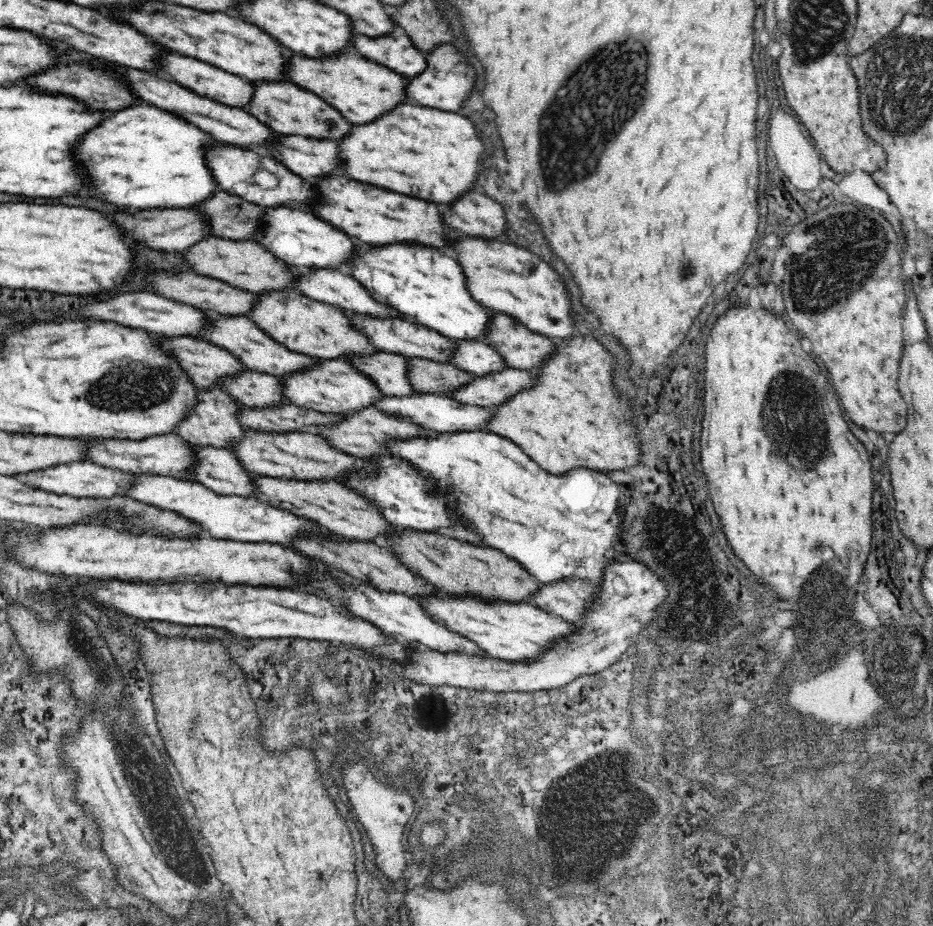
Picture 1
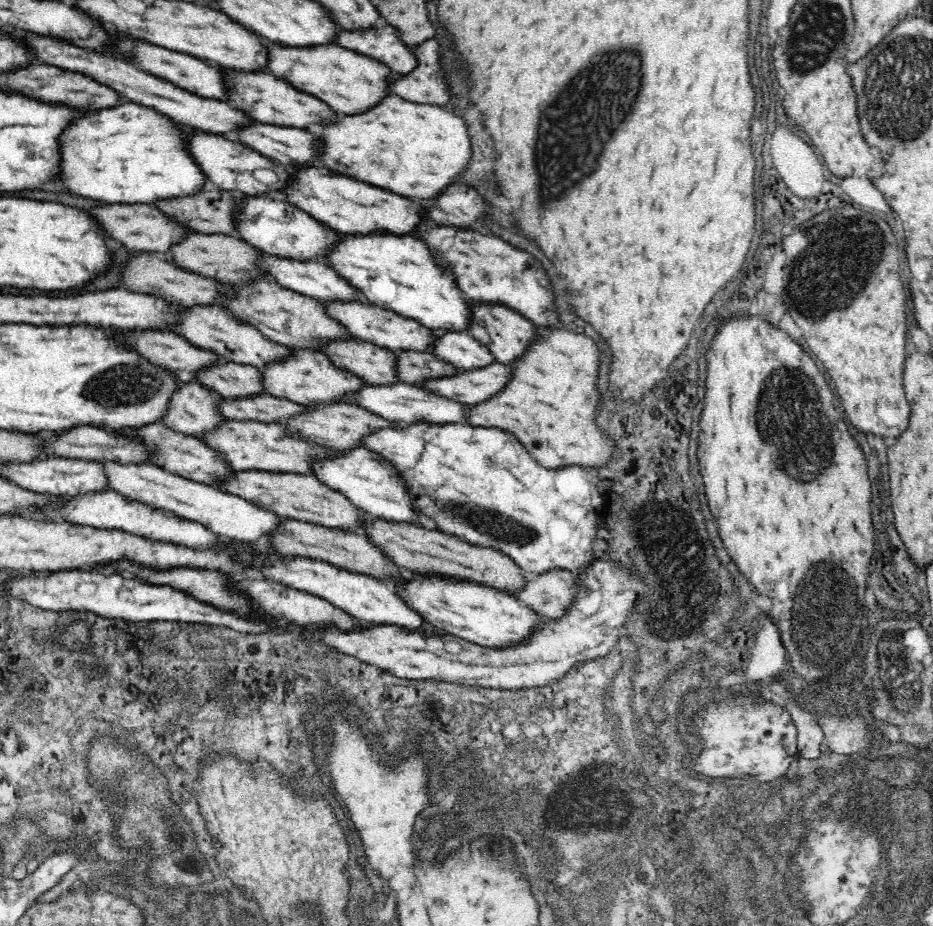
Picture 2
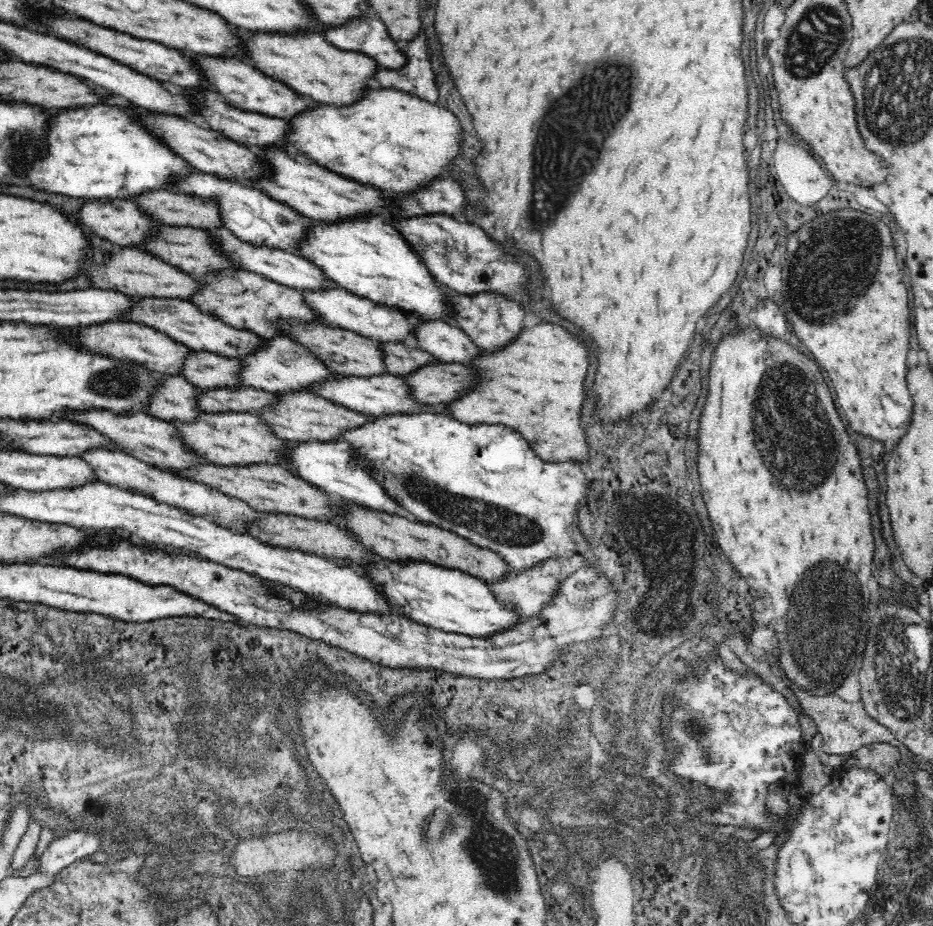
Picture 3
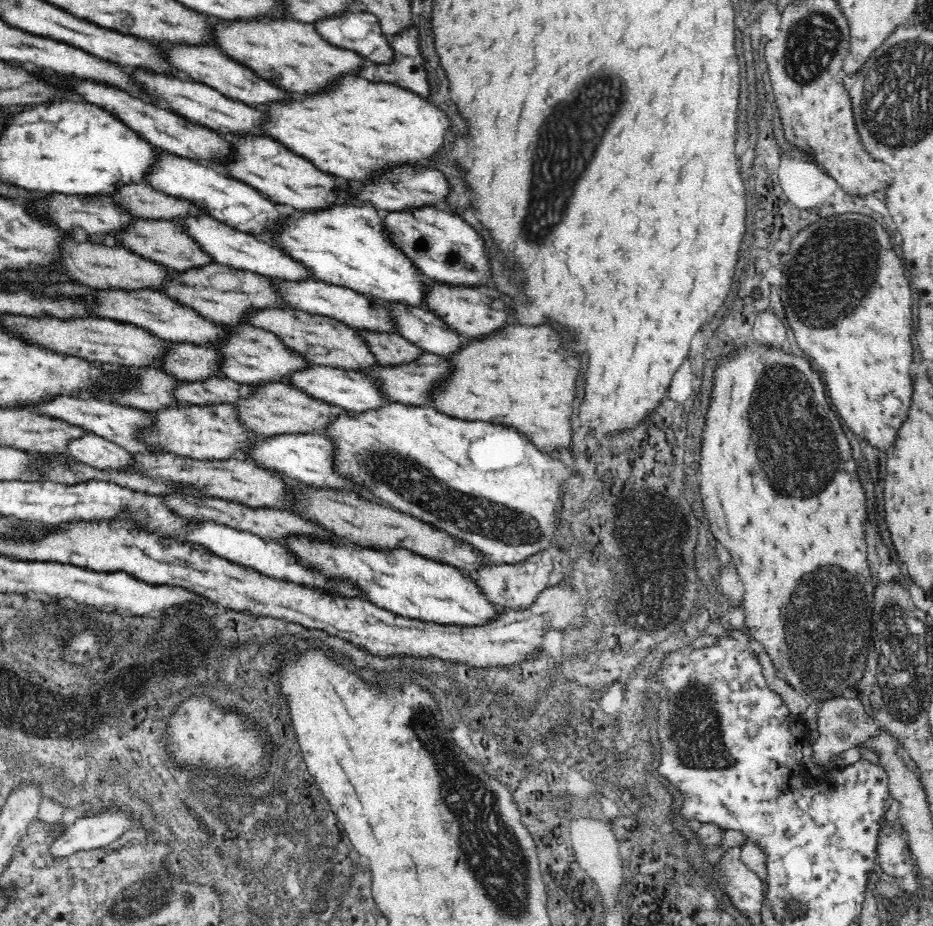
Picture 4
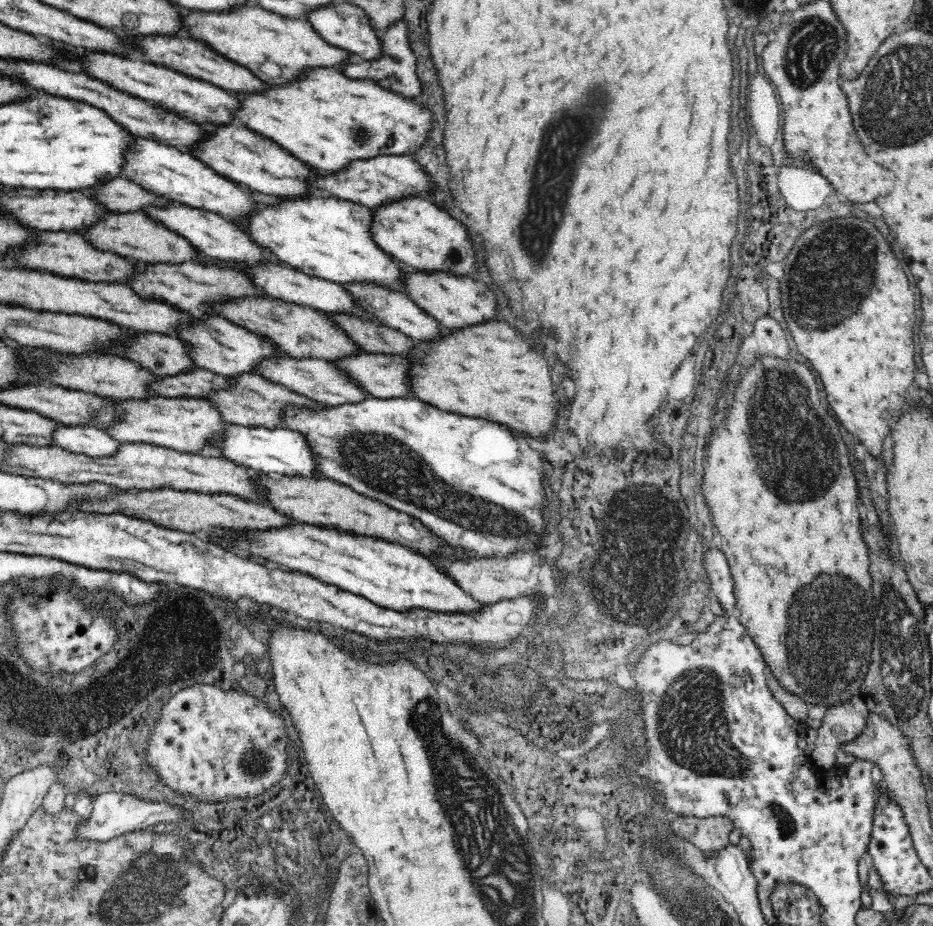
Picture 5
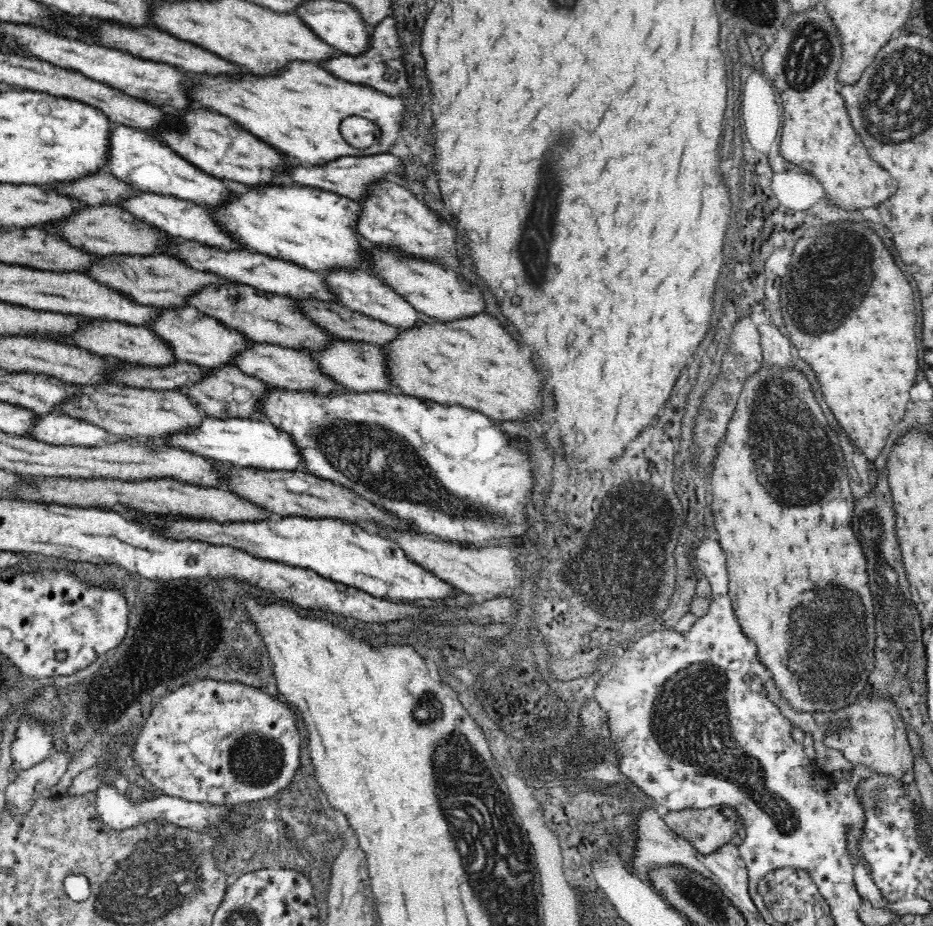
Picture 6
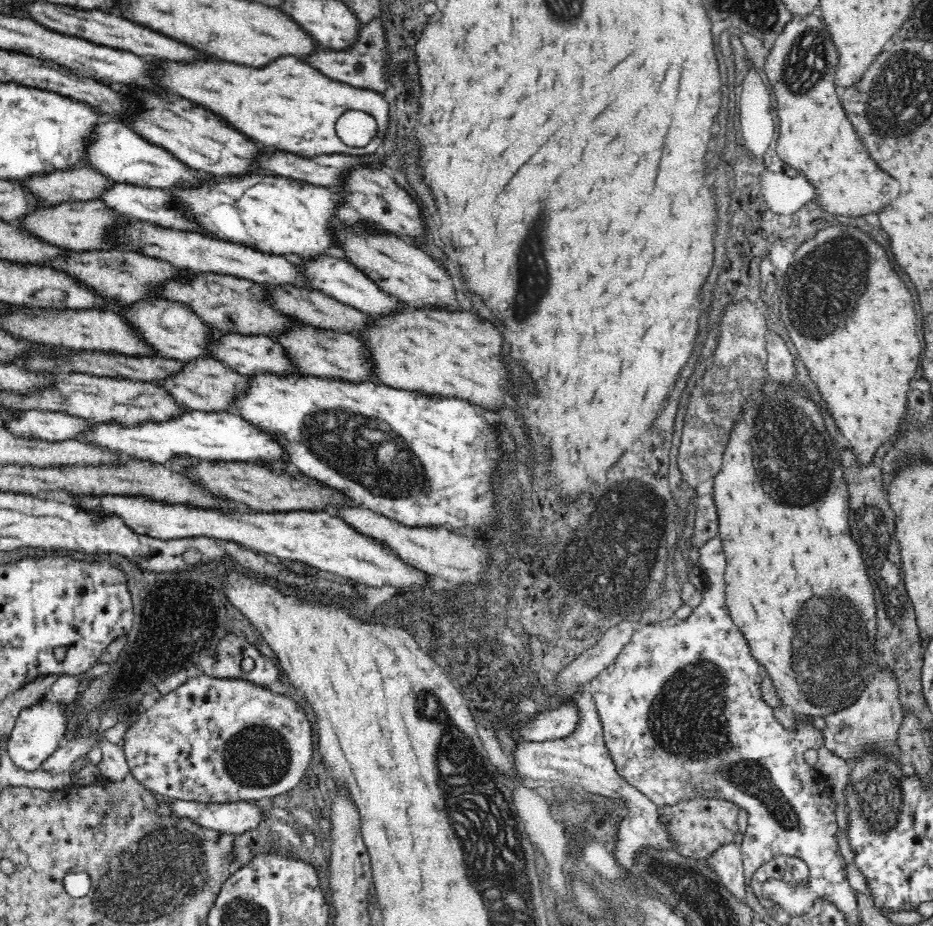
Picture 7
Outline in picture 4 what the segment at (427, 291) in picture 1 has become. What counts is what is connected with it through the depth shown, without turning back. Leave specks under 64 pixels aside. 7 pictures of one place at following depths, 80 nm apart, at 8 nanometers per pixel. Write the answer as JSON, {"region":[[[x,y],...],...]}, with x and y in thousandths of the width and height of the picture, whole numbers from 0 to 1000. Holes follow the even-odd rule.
{"region":[[[375,220],[358,222],[347,229],[334,229],[324,235],[311,235],[293,259],[287,259],[308,272],[315,281],[323,283],[335,296],[335,300],[352,307],[375,311],[400,324],[416,327],[431,327],[454,334],[458,321],[459,301],[444,287],[444,284],[427,268],[419,258],[411,238],[399,220]]]}

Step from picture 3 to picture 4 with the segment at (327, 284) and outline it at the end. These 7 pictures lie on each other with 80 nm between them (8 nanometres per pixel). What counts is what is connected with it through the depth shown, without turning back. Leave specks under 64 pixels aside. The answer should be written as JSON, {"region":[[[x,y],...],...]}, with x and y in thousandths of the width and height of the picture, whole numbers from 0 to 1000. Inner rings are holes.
{"region":[[[217,233],[217,235],[197,235],[197,238],[190,238],[189,242],[196,244],[207,256],[208,259],[217,267],[219,272],[222,272],[228,279],[229,284],[247,286],[251,290],[265,292],[278,297],[287,299],[289,301],[298,301],[304,303],[329,303],[330,301],[340,302],[335,300],[335,296],[323,283],[315,281],[308,272],[304,272],[298,266],[294,266],[290,261],[271,256],[264,252],[255,249],[238,241],[238,239],[230,238],[228,234]]]}

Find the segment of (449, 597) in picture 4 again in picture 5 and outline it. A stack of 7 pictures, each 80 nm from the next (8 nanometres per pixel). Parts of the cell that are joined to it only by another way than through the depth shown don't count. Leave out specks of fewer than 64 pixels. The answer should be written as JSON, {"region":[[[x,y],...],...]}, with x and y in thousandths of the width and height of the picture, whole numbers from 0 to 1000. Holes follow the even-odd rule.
{"region":[[[315,565],[299,571],[265,573],[269,589],[255,584],[252,592],[283,602],[303,614],[319,617],[344,629],[388,644],[409,657],[433,661],[452,658],[467,662],[506,665],[519,656],[499,640],[468,607],[430,587],[365,576],[358,570]]]}

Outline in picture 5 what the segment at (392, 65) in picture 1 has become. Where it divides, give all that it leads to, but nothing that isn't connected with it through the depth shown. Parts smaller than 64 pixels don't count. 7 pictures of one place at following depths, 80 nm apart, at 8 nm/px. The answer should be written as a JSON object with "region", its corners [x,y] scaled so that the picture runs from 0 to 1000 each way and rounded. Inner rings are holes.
{"region":[[[358,3],[334,12],[328,22],[352,48],[372,54],[382,64],[403,65],[411,59],[407,32],[402,30],[392,12],[389,12],[385,6],[377,3]]]}

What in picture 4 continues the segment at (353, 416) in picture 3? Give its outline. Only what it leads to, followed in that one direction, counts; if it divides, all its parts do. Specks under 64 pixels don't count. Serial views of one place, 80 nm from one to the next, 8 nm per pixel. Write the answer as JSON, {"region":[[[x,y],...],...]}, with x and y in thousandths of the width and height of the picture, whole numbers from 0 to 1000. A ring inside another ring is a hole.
{"region":[[[285,414],[272,418],[275,418],[275,427],[255,433],[251,440],[258,457],[281,472],[305,470],[307,468],[345,470],[349,469],[354,457],[357,457],[364,448],[373,448],[373,450],[380,448],[379,444],[341,432],[309,414]]]}

